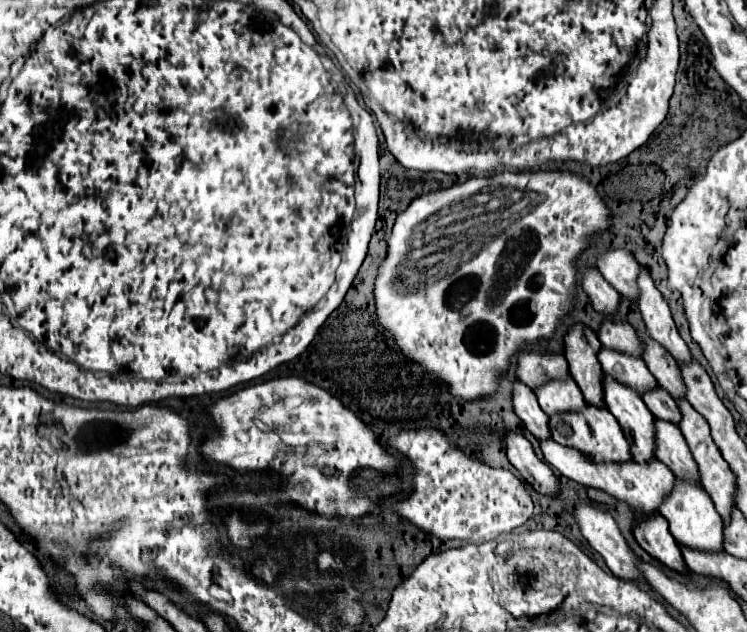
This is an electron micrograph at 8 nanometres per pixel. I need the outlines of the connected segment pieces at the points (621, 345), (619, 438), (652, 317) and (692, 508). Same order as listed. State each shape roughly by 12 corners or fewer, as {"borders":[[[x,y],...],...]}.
{"borders":[[[604,320],[598,338],[610,350],[642,358],[628,322]],[[606,410],[550,416],[554,442],[596,462],[630,462],[618,420]],[[646,268],[640,272],[638,310],[650,336],[680,368],[692,362],[666,300]],[[676,480],[660,506],[674,540],[722,550],[722,518],[706,490]]]}

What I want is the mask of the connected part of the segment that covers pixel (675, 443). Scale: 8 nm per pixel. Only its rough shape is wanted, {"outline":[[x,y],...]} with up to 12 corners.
{"outline":[[656,420],[656,458],[676,478],[698,478],[678,426]]}

